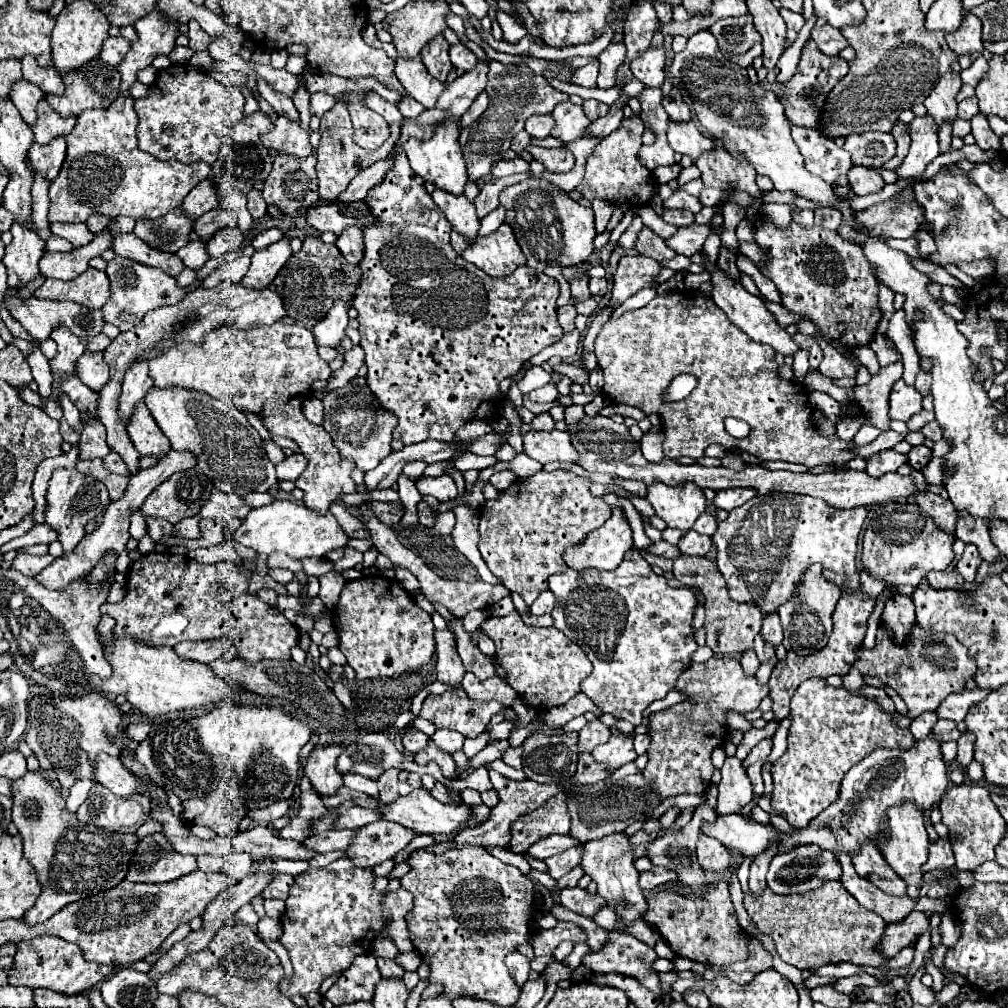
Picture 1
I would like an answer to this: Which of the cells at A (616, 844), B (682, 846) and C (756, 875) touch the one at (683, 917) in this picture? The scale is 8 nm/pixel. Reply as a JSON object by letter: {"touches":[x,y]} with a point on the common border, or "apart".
{"A":{"touches":[646,909]},"B":{"touches":[704,893]},"C":"apart"}

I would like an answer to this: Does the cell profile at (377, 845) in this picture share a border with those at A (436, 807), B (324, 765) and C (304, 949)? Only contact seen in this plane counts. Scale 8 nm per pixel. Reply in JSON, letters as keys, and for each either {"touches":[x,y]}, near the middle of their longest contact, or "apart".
{"A":{"touches":[399,823]},"B":"apart","C":{"touches":[354,863]}}

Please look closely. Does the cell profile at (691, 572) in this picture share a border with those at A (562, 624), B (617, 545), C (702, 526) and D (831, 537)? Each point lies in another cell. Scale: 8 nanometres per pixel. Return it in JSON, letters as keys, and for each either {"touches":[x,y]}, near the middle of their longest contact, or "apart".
{"A":{"touches":[686,585]},"B":"apart","C":"apart","D":{"touches":[729,594]}}

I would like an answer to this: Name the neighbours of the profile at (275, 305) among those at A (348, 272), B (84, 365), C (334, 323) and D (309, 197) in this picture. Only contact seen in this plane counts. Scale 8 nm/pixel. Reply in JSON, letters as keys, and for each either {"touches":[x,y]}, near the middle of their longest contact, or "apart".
{"A":{"touches":[281,299]},"B":{"touches":[109,372]},"C":"apart","D":"apart"}

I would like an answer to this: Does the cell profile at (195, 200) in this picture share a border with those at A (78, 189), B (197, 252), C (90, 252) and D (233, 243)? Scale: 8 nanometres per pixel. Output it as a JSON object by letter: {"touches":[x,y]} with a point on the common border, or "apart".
{"A":{"touches":[192,189]},"B":"apart","C":"apart","D":"apart"}

